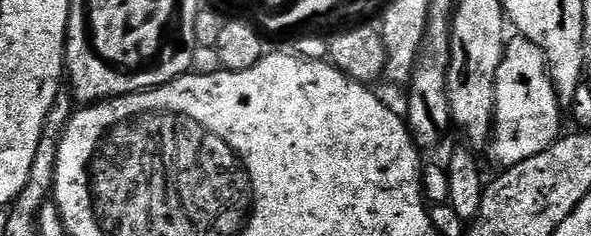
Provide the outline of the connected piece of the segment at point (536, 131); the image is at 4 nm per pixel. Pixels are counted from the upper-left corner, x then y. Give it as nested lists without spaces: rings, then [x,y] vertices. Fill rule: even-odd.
[[[519,34],[507,41],[497,73],[494,128],[490,142],[490,153],[501,167],[515,166],[539,155],[561,135],[563,111],[546,73],[546,61],[540,48]],[[538,74],[543,75],[542,86],[538,86]]]

